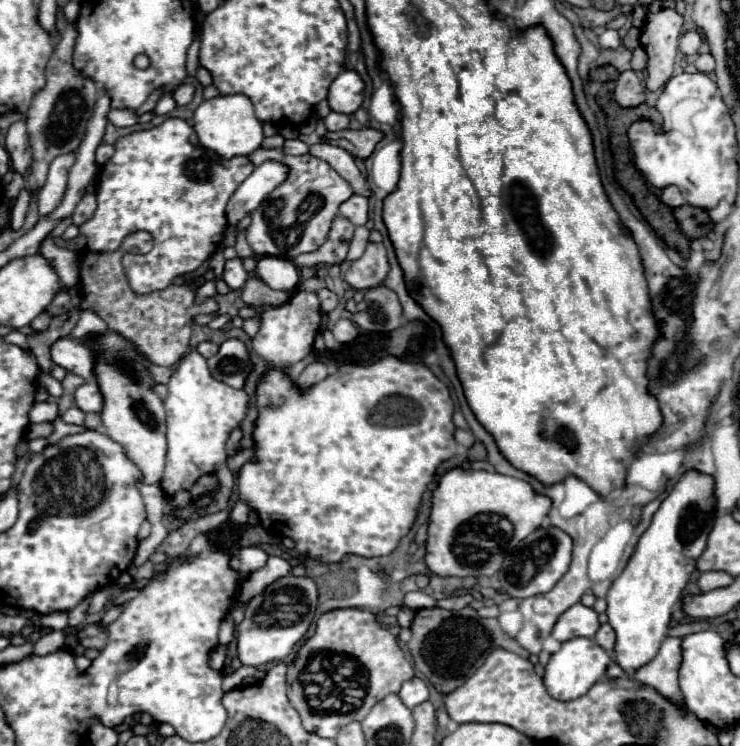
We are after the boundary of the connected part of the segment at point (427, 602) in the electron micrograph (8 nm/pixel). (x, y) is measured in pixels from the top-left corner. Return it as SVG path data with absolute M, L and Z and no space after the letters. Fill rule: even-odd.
M417 590L417 592L409 592L405 594L405 604L413 610L421 610L421 608L433 608L435 606L435 598L427 596L425 592Z

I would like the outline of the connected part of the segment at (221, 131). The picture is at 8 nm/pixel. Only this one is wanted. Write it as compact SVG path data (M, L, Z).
M243 94L217 96L213 100L201 102L201 106L193 114L193 128L197 132L199 144L203 144L203 148L217 152L223 160L231 160L235 156L249 156L263 142L261 122L255 116L251 100Z

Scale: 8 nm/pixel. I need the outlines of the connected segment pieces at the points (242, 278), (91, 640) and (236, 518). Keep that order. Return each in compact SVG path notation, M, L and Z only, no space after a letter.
M233 258L225 262L225 270L223 270L223 280L227 282L227 286L231 290L239 290L243 288L243 284L247 282L247 272L241 266L241 258Z
M89 624L89 626L85 626L85 628L79 632L79 642L81 642L85 648L103 650L105 644L107 644L107 628L97 628L95 624Z
M237 502L229 514L229 520L237 526L245 526L247 524L247 518L249 518L249 506L245 502Z

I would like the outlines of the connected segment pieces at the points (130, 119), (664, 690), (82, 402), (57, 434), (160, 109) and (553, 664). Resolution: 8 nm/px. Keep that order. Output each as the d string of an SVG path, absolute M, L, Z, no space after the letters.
M109 110L107 114L109 124L123 128L123 126L135 126L137 124L137 114L129 112L129 110Z
M665 638L657 656L643 668L639 668L633 678L641 684L647 684L655 688L661 696L667 696L671 704L679 704L681 708L687 708L683 704L683 696L679 692L677 684L677 670L681 664L681 638Z
M89 380L75 390L75 404L83 412L101 412L103 398L101 398L101 392L99 392L95 380Z
M61 418L55 420L55 432L47 438L49 444L57 444L63 436L69 436L69 434L77 434L77 432L83 432L85 428L83 426L71 426L71 424L65 424Z
M163 94L163 96L161 96L161 100L157 102L157 106L155 106L155 110L153 110L153 112L155 112L157 116L165 116L165 114L169 114L175 106L177 106L177 104L175 104L173 96L171 96L171 94Z
M575 638L575 640L567 640L561 644L561 650L551 654L547 666L545 666L545 674L543 674L543 684L549 692L549 696L553 698L561 698L561 700L571 700L571 698L579 698L583 696L599 678L605 676L605 668L611 662L609 654L599 648L599 644L595 644L593 638Z

